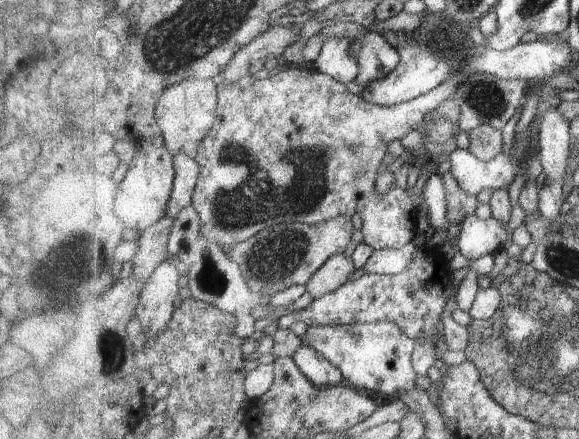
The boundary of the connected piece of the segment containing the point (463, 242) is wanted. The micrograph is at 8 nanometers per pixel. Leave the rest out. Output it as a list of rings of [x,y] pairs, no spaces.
[[[474,215],[463,220],[459,227],[460,252],[471,261],[484,254],[494,256],[503,248],[502,244],[510,238],[510,233],[512,233],[506,223],[493,216],[481,219]]]

